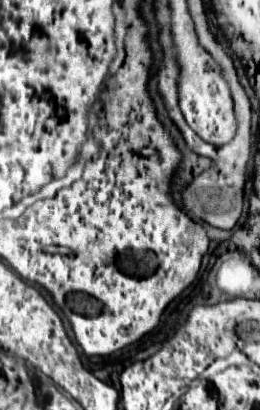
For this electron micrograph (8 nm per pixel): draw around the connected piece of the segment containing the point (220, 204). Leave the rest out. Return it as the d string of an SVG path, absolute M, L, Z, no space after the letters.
M218 165L198 175L182 193L182 201L186 211L200 221L210 223L218 229L234 229L242 211L244 211L244 177L240 175L226 175L220 171Z

